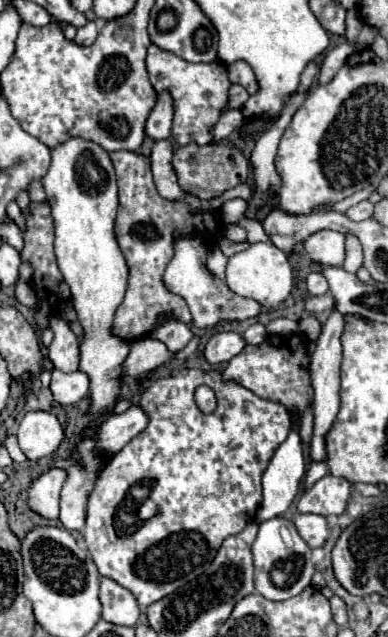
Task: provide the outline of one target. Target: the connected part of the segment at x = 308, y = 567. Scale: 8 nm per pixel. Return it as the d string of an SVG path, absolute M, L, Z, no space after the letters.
M271 518L259 524L257 538L253 542L253 560L255 560L255 592L269 600L287 600L303 592L311 584L315 564L311 560L311 548L299 536L295 524L287 518Z

